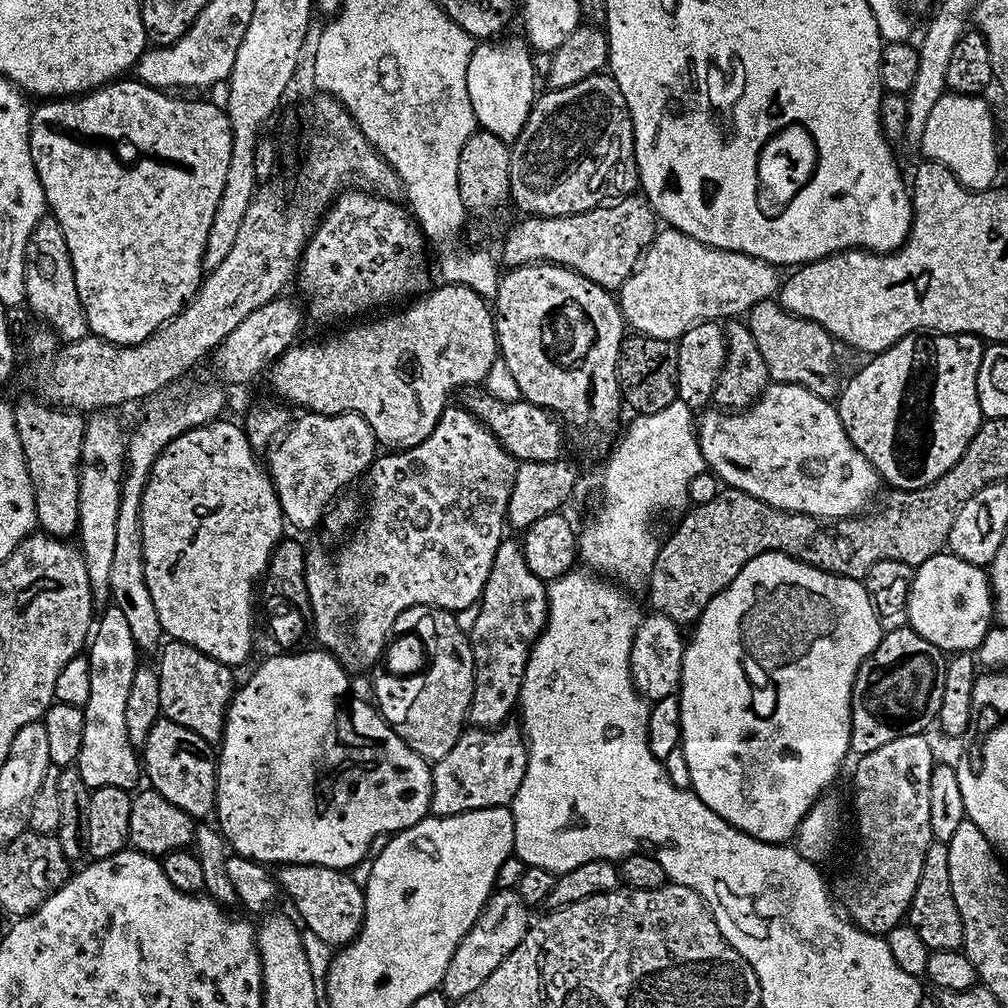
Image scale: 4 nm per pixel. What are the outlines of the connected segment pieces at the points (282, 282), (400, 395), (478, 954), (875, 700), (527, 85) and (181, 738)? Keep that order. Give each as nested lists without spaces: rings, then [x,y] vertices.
[[[316,94],[308,104],[308,124],[304,169],[296,180],[292,201],[287,204],[276,192],[257,191],[242,217],[242,226],[238,230],[238,235],[234,237],[234,247],[231,248],[230,254],[226,254],[226,258],[222,258],[222,263],[201,279],[199,288],[185,304],[184,309],[174,318],[167,320],[161,328],[154,330],[150,338],[137,344],[115,344],[89,334],[80,340],[65,343],[51,358],[41,359],[34,374],[35,395],[39,399],[65,410],[88,414],[93,410],[116,410],[119,404],[128,404],[131,400],[143,401],[165,391],[179,381],[176,380],[179,376],[186,375],[203,356],[211,357],[216,347],[228,337],[230,330],[234,330],[238,322],[246,318],[246,314],[254,314],[258,306],[266,306],[266,302],[275,300],[285,291],[284,287],[291,280],[293,283],[298,272],[300,256],[304,253],[306,242],[312,237],[313,228],[339,193],[357,188],[372,190],[375,189],[375,184],[384,194],[396,194],[392,192],[401,191],[402,185],[398,174],[380,157],[375,146],[364,137],[346,106],[335,96]]]
[[[444,282],[441,285],[441,288],[433,287],[427,294],[413,299],[401,316],[384,316],[369,324],[357,323],[340,330],[345,332],[328,341],[301,343],[288,348],[272,363],[266,379],[281,396],[277,397],[289,405],[301,404],[308,412],[321,412],[327,416],[343,412],[358,414],[368,423],[377,441],[383,447],[385,444],[385,449],[418,446],[418,442],[434,430],[444,409],[449,407],[452,392],[483,385],[490,366],[498,359],[496,322],[489,301],[461,284]]]
[[[515,890],[493,891],[484,903],[484,909],[480,912],[480,917],[470,926],[468,933],[458,942],[454,950],[454,958],[450,958],[450,966],[446,966],[442,992],[449,1001],[455,1002],[461,1000],[466,994],[478,990],[498,966],[513,952],[526,938],[530,927],[528,920],[529,905],[522,902],[519,892]]]
[[[903,626],[879,637],[872,653],[865,658],[852,684],[852,717],[850,718],[849,749],[857,757],[894,742],[894,738],[919,736],[933,727],[938,706],[942,706],[942,686],[946,683],[946,656],[913,628]]]
[[[488,38],[477,43],[470,54],[470,66],[466,66],[466,94],[470,94],[470,106],[476,115],[476,123],[490,134],[498,134],[498,138],[509,142],[526,126],[526,118],[532,105],[536,102],[537,89],[532,89],[532,64],[528,60],[508,60],[504,52],[500,52],[499,39]]]
[[[160,719],[150,726],[142,749],[142,772],[147,783],[166,802],[174,802],[178,810],[186,810],[193,818],[208,818],[216,806],[216,758],[213,745],[206,743],[194,730],[178,726],[173,720]]]

